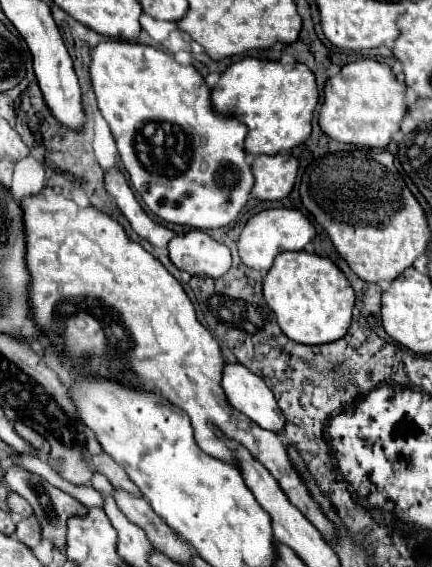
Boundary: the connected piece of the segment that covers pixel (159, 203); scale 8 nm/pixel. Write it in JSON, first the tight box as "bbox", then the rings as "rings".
{"bbox":[89,40,253,230],"rings":[[[105,40],[91,50],[89,66],[97,106],[107,120],[119,148],[119,158],[129,174],[133,188],[141,194],[147,208],[165,222],[213,230],[229,226],[253,190],[253,172],[245,152],[245,124],[235,116],[217,112],[211,104],[211,88],[193,66],[181,66],[177,60],[157,48],[137,42]]]}

